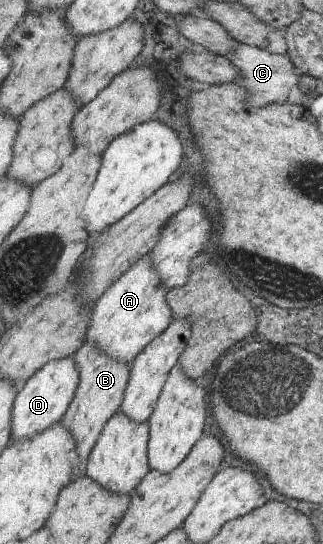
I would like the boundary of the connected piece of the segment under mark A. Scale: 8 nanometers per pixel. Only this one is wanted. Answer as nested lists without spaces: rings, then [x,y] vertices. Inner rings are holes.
[[[149,254],[121,275],[96,303],[87,340],[95,341],[109,357],[133,363],[137,356],[165,331],[173,321],[173,307],[167,301],[169,287],[161,281]]]

